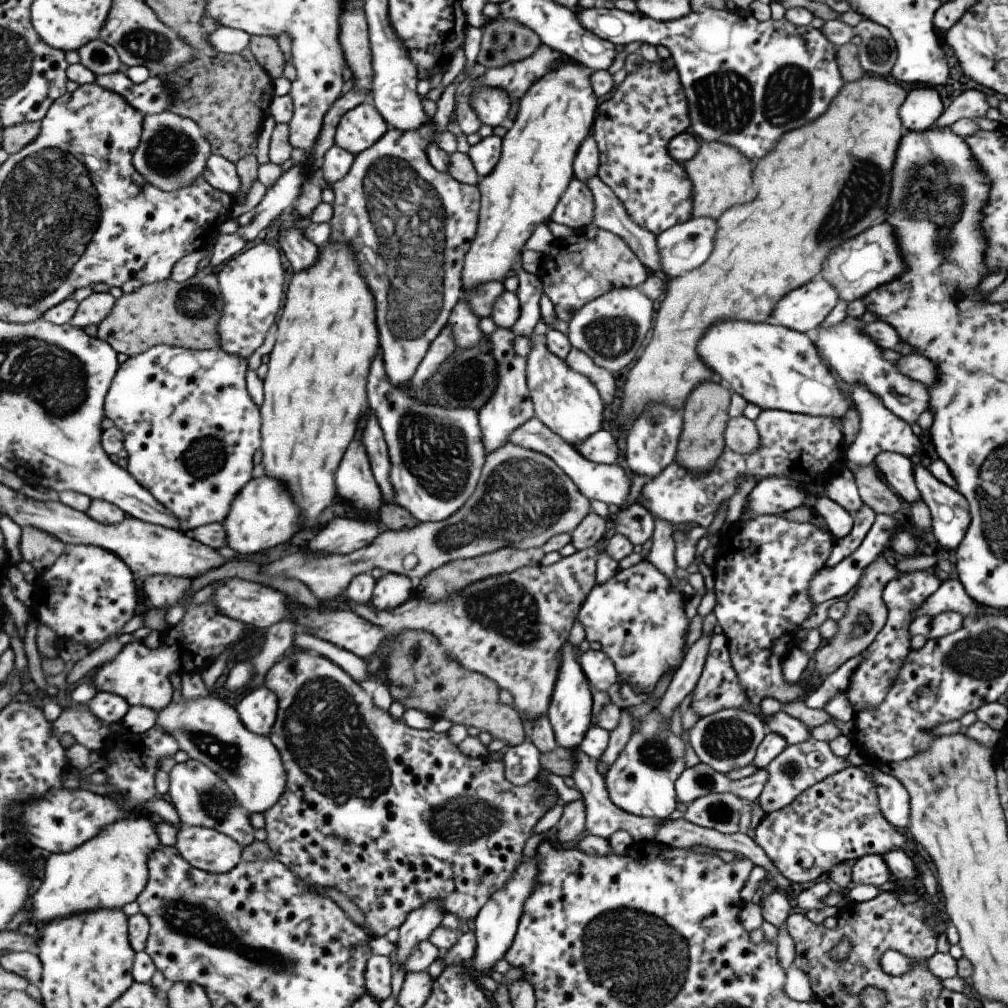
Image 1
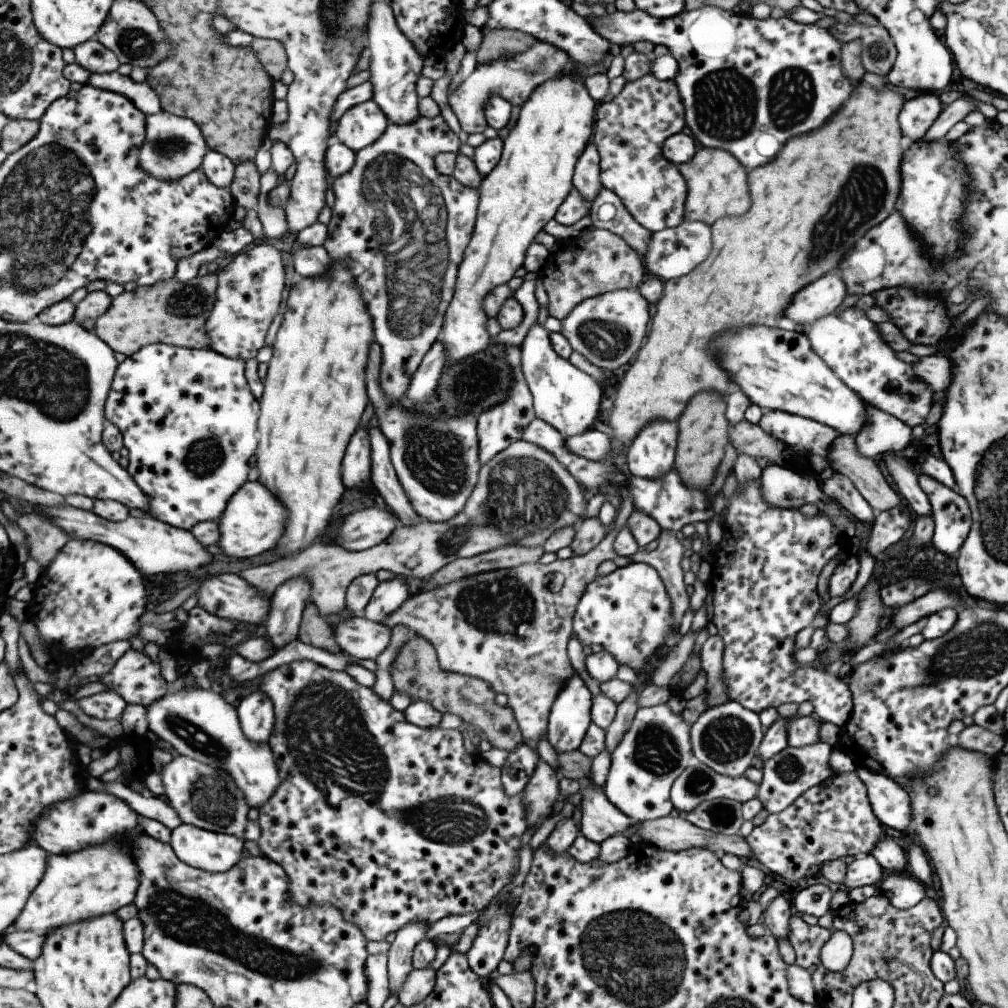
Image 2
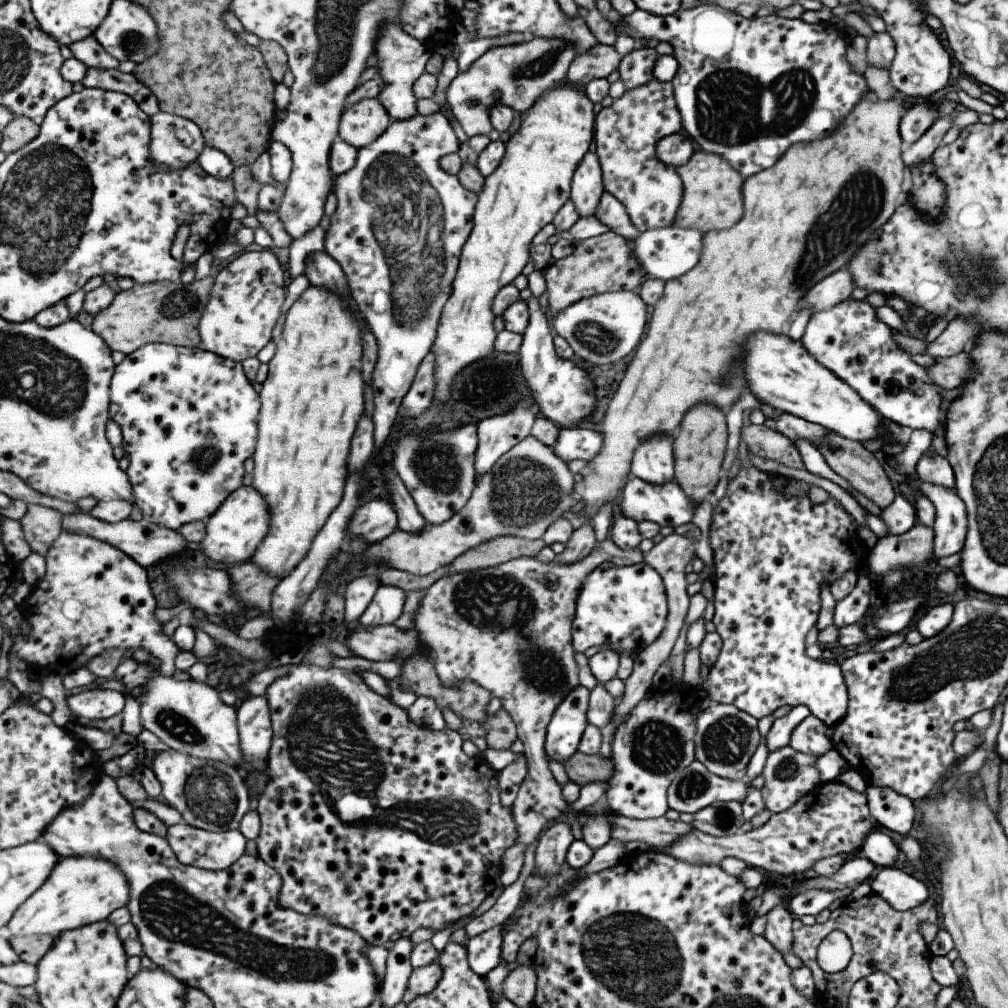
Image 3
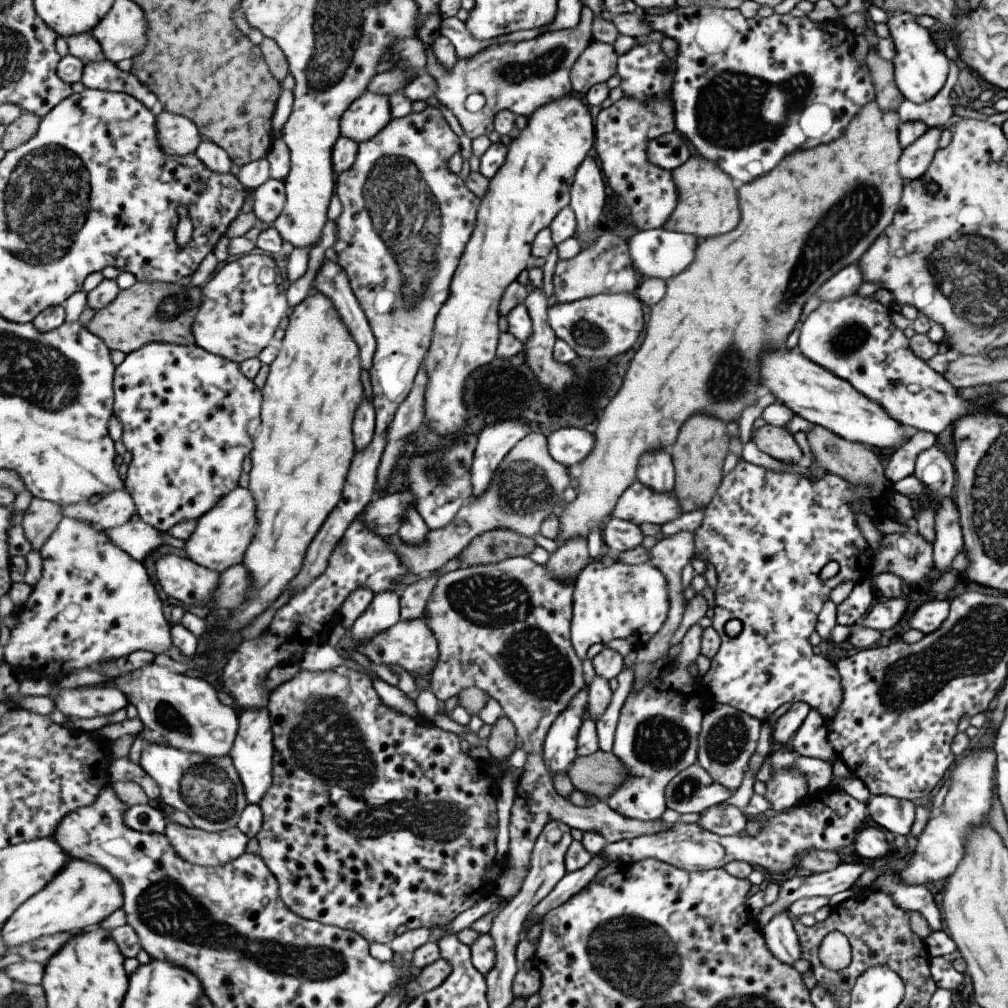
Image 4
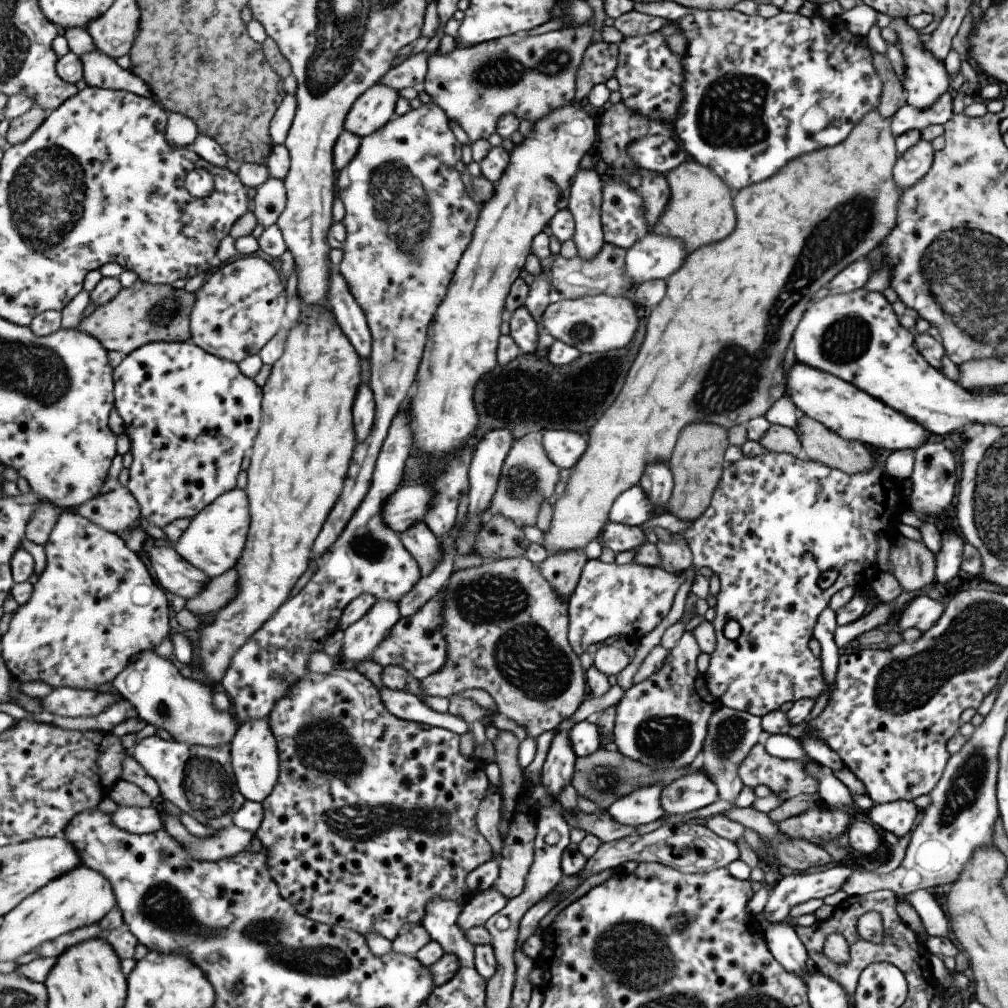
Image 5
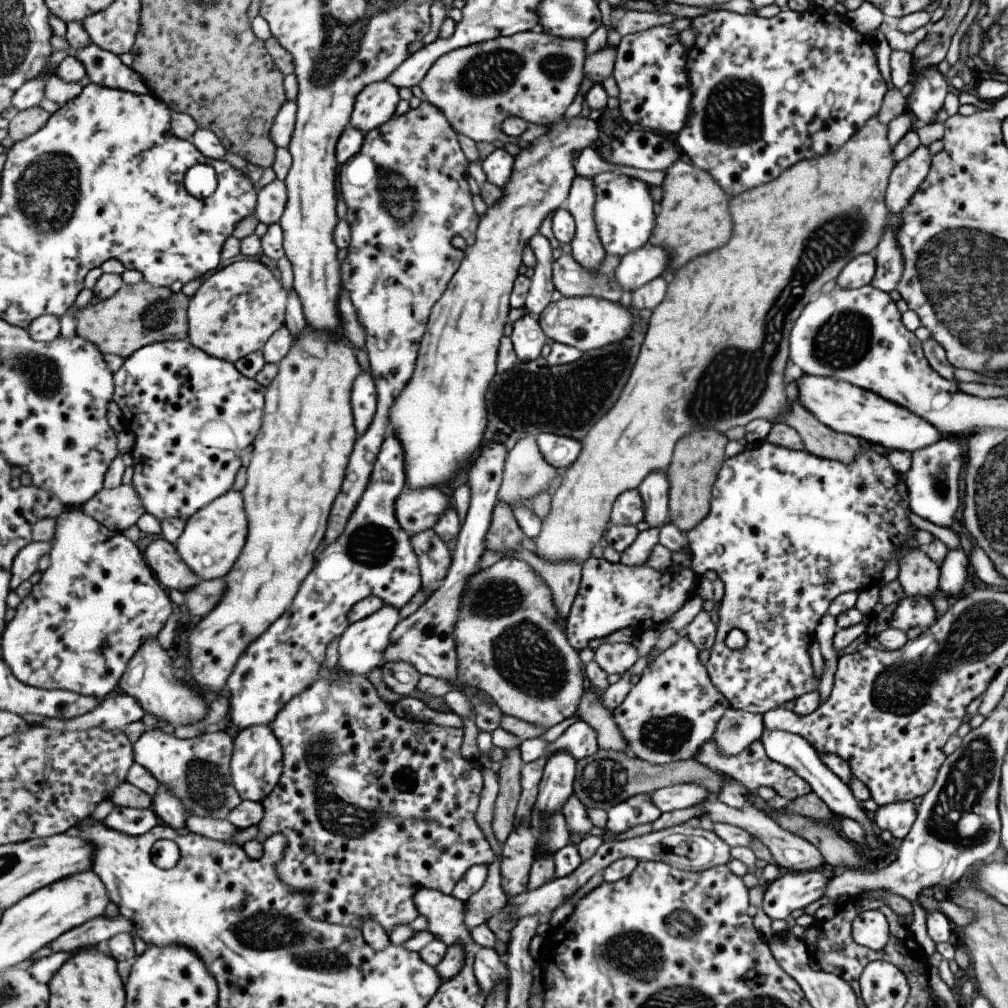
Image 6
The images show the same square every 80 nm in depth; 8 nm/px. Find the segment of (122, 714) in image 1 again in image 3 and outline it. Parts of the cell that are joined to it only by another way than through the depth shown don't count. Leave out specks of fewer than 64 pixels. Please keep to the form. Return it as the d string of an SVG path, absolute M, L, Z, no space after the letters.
M94 688L74 692L66 698L66 704L75 717L108 719L121 714L126 709L127 697L117 690L101 690Z

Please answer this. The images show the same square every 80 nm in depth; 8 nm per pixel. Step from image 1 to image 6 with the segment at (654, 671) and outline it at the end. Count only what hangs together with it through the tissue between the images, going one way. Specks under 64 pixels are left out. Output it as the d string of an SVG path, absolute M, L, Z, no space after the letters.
M589 557L584 562L582 581L568 622L568 637L577 650L586 649L591 640L611 636L617 630L633 629L640 634L677 612L694 593L697 577L690 569L654 571L650 566L631 566Z

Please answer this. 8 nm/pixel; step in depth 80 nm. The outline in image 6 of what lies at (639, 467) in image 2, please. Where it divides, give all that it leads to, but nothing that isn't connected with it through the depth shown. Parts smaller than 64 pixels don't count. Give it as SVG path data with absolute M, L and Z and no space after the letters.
M655 471L639 485L645 506L645 521L651 527L659 528L668 520L668 480L666 473Z

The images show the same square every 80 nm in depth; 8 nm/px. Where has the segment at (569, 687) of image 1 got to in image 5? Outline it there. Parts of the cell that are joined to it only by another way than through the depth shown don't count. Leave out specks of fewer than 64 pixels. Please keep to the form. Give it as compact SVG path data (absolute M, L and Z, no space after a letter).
M569 717L553 731L555 736L544 764L542 782L550 790L554 800L557 800L560 790L572 782L576 769L578 756L571 740L571 731L575 725L573 717Z

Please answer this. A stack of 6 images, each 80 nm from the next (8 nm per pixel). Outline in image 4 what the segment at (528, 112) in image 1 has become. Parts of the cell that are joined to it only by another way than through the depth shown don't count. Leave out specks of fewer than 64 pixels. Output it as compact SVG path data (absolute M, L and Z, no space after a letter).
M574 93L560 98L559 101L550 102L549 105L545 105L543 108L539 109L537 113L533 114L533 116L527 118L527 126L521 130L520 135L516 139L511 140L508 146L507 162L505 166L502 166L497 176L490 180L489 190L482 199L478 210L478 224L475 227L473 236L467 243L466 252L463 253L462 260L454 274L454 280L451 285L451 296L440 310L435 325L434 337L432 338L432 345L424 361L425 368L429 373L429 384L426 392L427 416L429 416L431 424L435 426L435 430L437 430L439 434L443 434L443 436L445 436L445 434L455 434L457 430L461 430L461 428L465 426L465 422L467 422L467 408L465 408L465 402L463 402L465 382L469 380L470 376L475 373L477 369L493 362L495 358L498 357L498 344L503 333L499 326L499 321L502 318L499 307L502 304L503 295L506 293L507 287L519 278L519 274L521 274L523 270L528 270L529 261L534 257L533 248L535 238L538 237L538 234L541 233L543 229L549 228L551 223L555 220L555 217L557 217L566 206L571 204L571 189L575 180L575 175L578 173L578 168L583 164L583 161L589 156L589 150L595 146L597 140L596 132L597 122L593 120L591 110L589 110L589 104L581 95Z

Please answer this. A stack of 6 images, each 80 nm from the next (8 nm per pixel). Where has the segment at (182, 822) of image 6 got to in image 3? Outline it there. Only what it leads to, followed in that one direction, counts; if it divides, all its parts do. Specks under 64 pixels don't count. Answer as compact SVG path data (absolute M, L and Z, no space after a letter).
M187 822L168 827L168 841L177 858L185 865L196 866L210 871L222 871L231 868L245 854L247 838L239 829L227 832L213 832L197 828Z

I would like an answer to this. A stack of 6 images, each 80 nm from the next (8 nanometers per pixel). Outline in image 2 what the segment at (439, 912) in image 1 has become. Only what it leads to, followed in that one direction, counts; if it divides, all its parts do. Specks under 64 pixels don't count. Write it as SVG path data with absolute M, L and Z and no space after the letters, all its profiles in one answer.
M413 921L396 933L396 939L387 955L389 959L390 989L396 992L397 997L403 983L413 972L413 957L416 946L423 939L427 939L430 926L427 921Z

